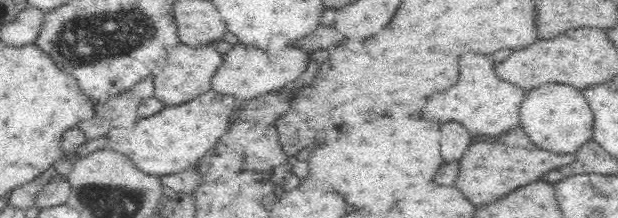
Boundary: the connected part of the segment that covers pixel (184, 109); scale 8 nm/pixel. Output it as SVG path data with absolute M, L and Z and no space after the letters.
M209 89L207 92L188 100L180 105L163 107L161 112L151 118L140 118L130 128L115 128L106 131L108 138L107 148L111 148L129 157L145 174L163 176L175 174L189 167L195 167L197 162L217 146L221 136L231 126L231 114L238 111L238 100L233 95L218 93Z

